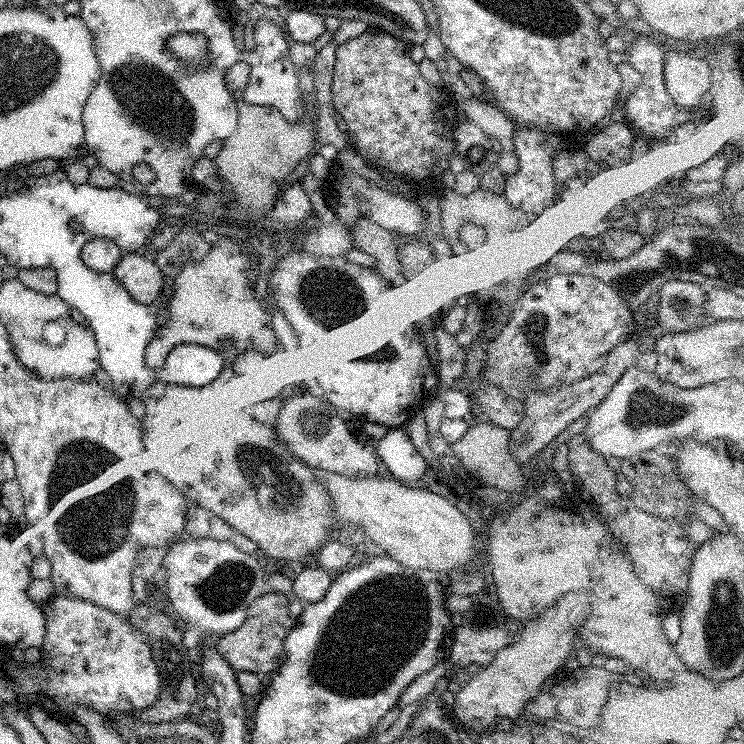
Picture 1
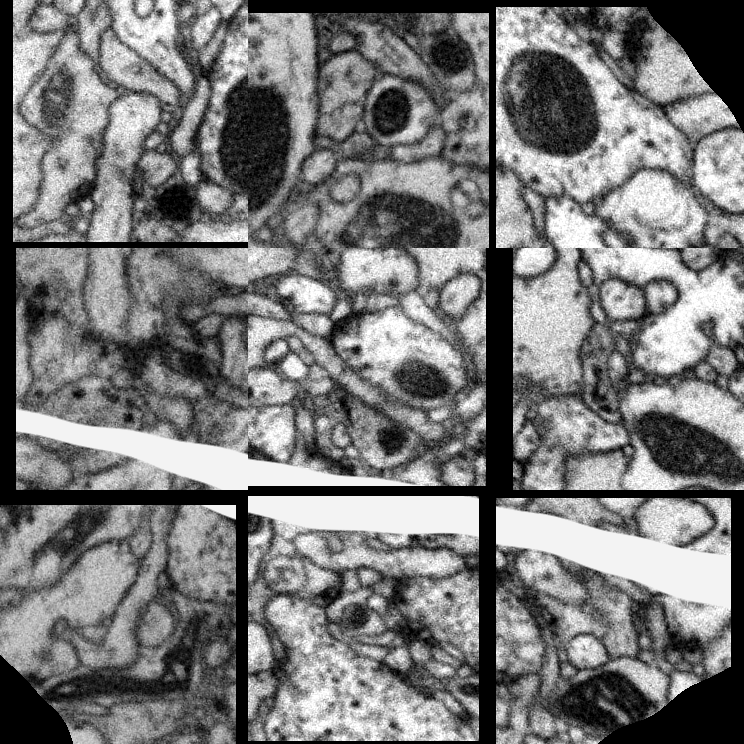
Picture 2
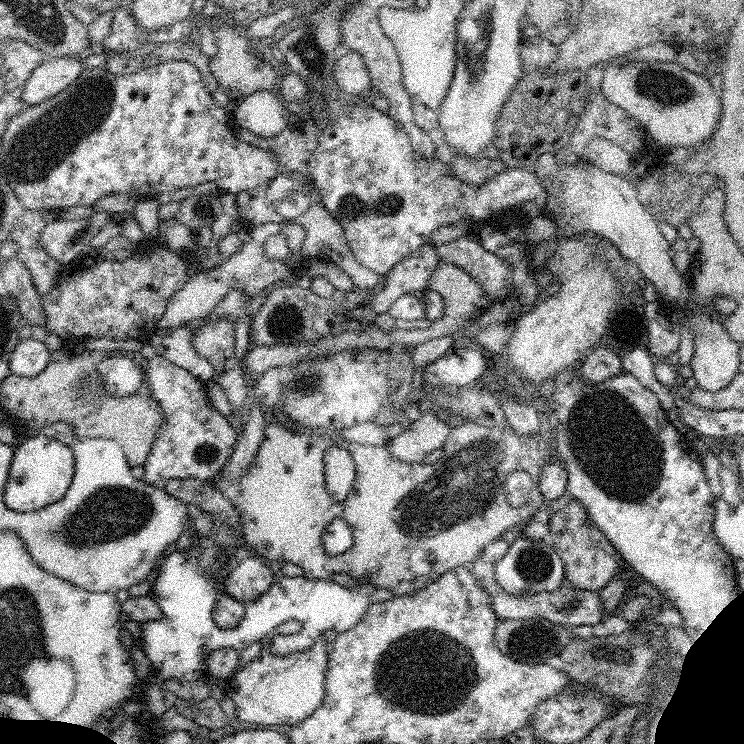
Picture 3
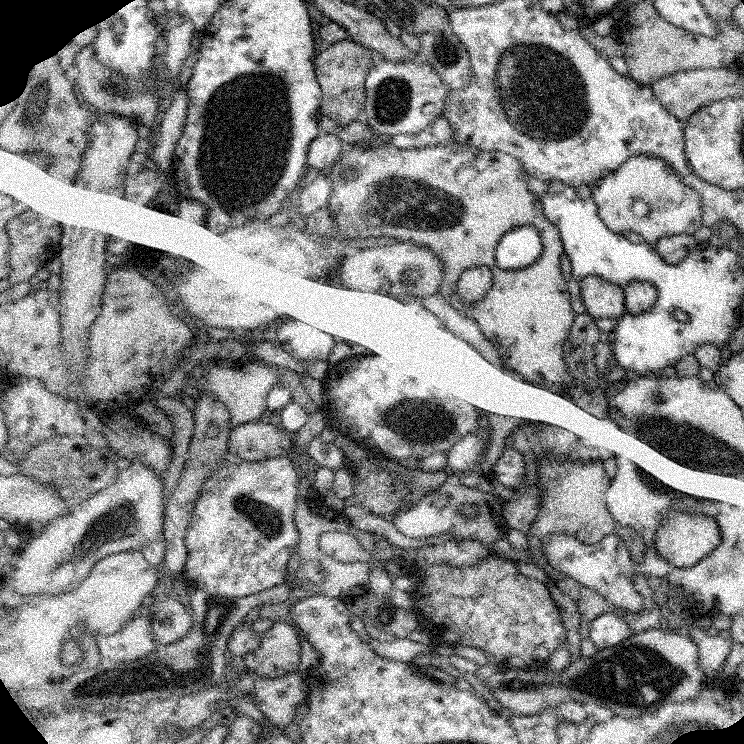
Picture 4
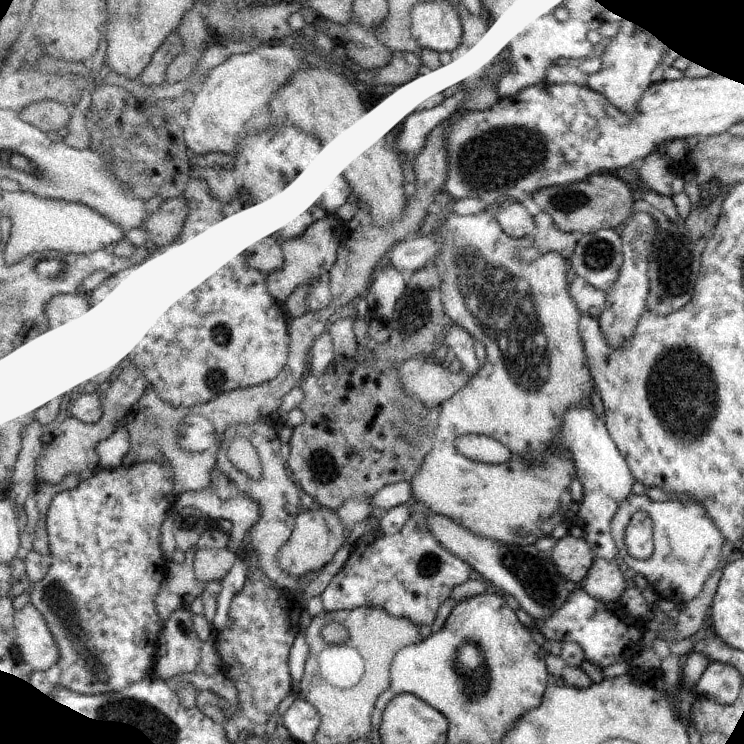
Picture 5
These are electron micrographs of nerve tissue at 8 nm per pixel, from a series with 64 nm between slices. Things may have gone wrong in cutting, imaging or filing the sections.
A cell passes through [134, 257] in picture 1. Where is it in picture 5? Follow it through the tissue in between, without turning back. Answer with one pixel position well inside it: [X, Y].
[573, 557]

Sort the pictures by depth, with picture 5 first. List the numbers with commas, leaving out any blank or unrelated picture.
5, 3, 2, 4, 1

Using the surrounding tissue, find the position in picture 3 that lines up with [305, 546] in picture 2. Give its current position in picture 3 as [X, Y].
[294, 230]

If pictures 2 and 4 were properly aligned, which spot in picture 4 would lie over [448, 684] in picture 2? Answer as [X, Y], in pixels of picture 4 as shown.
[478, 680]

